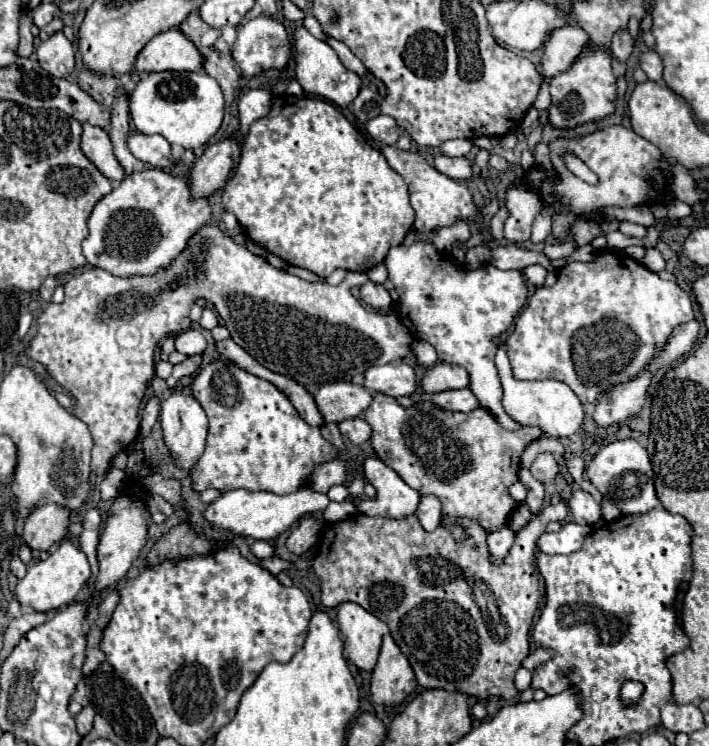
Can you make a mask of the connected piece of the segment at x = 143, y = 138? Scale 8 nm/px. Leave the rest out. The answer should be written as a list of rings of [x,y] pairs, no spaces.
[[[135,133],[129,137],[129,149],[137,159],[149,163],[151,167],[169,169],[175,165],[175,159],[171,157],[171,145],[161,135]]]

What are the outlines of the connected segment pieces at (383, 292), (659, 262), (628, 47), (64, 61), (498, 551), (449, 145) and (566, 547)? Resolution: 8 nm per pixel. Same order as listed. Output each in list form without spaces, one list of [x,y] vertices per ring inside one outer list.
[[[367,281],[365,285],[361,285],[361,299],[373,309],[379,309],[385,313],[391,313],[394,309],[394,301],[391,301],[389,291],[383,285],[373,281]]]
[[[651,247],[651,249],[647,249],[647,255],[643,257],[643,265],[649,267],[651,271],[657,271],[659,273],[659,271],[665,269],[665,259],[661,257],[661,253],[657,249]]]
[[[619,29],[615,33],[615,37],[611,39],[611,53],[615,57],[619,57],[621,61],[627,61],[629,55],[633,51],[633,39],[631,39],[631,33],[627,29]]]
[[[57,31],[53,37],[39,43],[37,59],[51,75],[69,77],[75,69],[75,47],[61,31]]]
[[[503,527],[499,531],[489,533],[487,545],[489,545],[491,563],[501,563],[505,559],[505,555],[509,553],[509,549],[513,545],[513,539],[515,539],[515,533],[509,531],[509,527]]]
[[[449,139],[441,143],[441,153],[447,157],[459,157],[459,155],[467,155],[473,147],[473,141],[469,139]]]
[[[563,523],[563,527],[555,533],[543,533],[539,539],[539,549],[549,555],[569,555],[577,549],[581,549],[585,537],[591,533],[589,525],[579,525],[579,523]]]

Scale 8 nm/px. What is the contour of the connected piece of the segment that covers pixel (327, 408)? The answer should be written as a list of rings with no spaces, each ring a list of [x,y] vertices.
[[[337,381],[323,385],[315,395],[315,401],[327,423],[341,423],[345,419],[359,417],[371,405],[373,393],[369,393],[363,385]]]

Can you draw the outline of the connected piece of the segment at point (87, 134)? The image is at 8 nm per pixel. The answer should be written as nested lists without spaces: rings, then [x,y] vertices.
[[[85,123],[83,137],[81,137],[81,149],[107,179],[121,181],[125,177],[125,169],[121,167],[121,163],[113,155],[113,145],[111,145],[109,133],[105,129]]]

